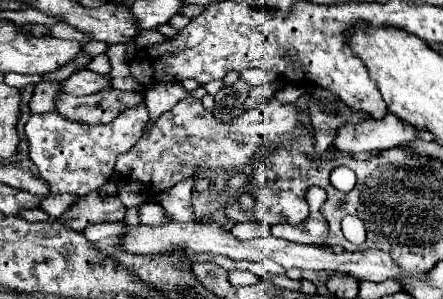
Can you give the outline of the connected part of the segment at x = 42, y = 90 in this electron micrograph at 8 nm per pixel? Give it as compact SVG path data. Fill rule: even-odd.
M40 82L34 90L34 96L30 100L30 110L32 114L42 114L42 112L50 112L56 110L56 100L62 94L60 82Z

